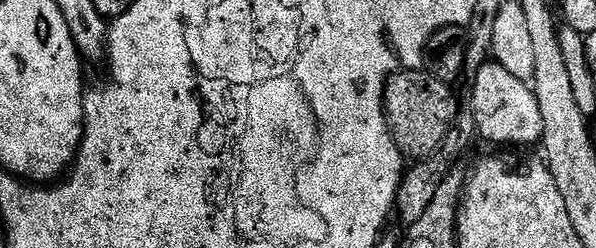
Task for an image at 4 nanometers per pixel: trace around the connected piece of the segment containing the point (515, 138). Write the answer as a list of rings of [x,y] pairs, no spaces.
[[[496,62],[484,64],[472,77],[473,123],[478,137],[493,144],[537,144],[543,134],[543,114],[539,114],[539,102],[532,87],[526,81],[515,78]]]

